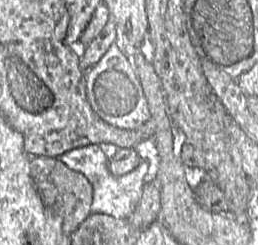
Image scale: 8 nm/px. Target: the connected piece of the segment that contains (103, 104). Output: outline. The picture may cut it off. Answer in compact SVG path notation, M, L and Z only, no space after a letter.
M115 42L101 59L85 72L86 97L94 112L117 128L132 130L151 119L139 77Z

